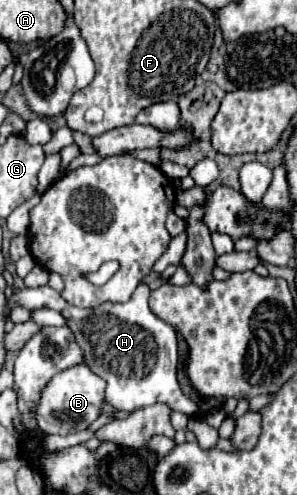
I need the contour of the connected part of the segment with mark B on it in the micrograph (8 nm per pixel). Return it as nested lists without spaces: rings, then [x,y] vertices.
[[[79,364],[65,372],[59,372],[47,384],[47,388],[43,390],[41,400],[39,400],[37,422],[43,432],[65,436],[71,432],[71,426],[73,426],[73,432],[87,430],[103,414],[103,406],[105,406],[105,380],[101,376],[93,374],[93,370],[89,370],[89,366]]]

